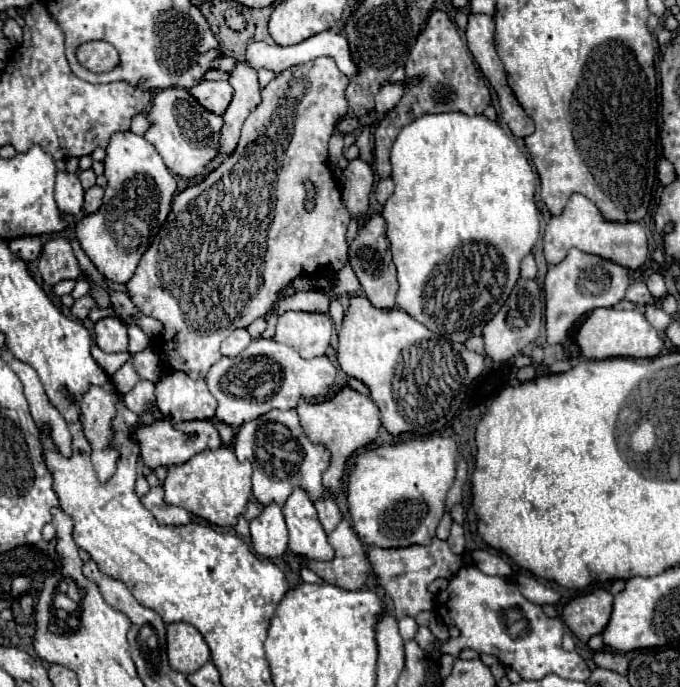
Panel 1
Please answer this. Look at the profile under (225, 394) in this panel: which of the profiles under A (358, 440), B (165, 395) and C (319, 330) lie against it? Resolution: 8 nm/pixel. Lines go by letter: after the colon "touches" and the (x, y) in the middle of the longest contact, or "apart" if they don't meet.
A: touches (302, 399)
B: touches (212, 395)
C: touches (296, 350)

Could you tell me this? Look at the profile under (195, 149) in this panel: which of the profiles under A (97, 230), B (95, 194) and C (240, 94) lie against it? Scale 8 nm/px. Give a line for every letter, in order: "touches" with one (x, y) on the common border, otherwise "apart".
A: touches (158, 153)
B: apart
C: touches (220, 135)

